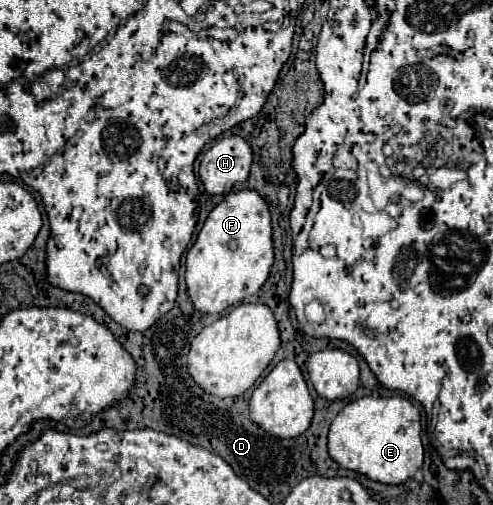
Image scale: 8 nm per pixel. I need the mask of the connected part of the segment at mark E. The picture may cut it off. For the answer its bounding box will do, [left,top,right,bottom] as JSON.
[329,396,423,484]

